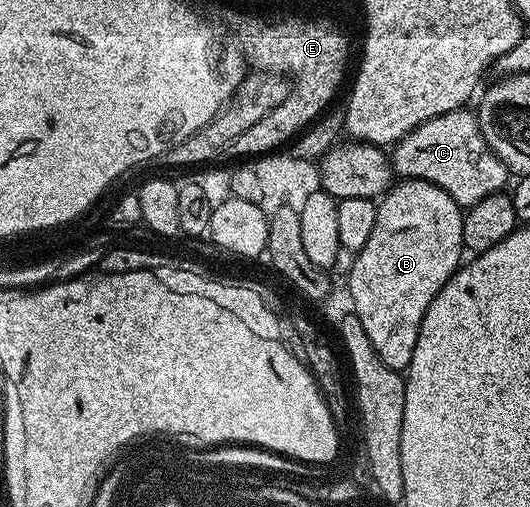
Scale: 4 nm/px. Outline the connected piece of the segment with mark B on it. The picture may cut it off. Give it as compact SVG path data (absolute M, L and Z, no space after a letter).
M404 179L397 182L379 200L374 217L374 229L370 232L366 245L362 245L362 249L355 252L353 259L356 260L353 261L352 268L348 271L348 295L352 298L351 310L358 317L358 321L362 321L362 329L366 329L366 337L370 337L370 345L374 345L374 353L378 353L378 357L382 357L382 361L386 361L386 365L390 365L390 369L401 373L407 372L410 357L414 357L414 344L418 341L418 329L422 325L422 317L426 317L426 309L430 309L430 301L434 301L434 297L438 297L442 285L446 285L446 281L450 281L450 277L456 272L457 267L461 266L462 258L460 259L460 255L465 254L464 242L462 241L463 220L464 211L456 204L454 197L450 197L450 193L446 193L438 185L425 179Z

